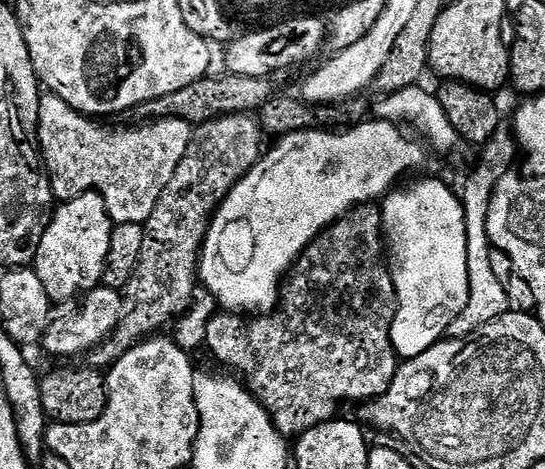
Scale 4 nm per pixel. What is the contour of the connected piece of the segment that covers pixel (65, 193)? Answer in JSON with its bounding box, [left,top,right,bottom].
[37,93,193,224]

